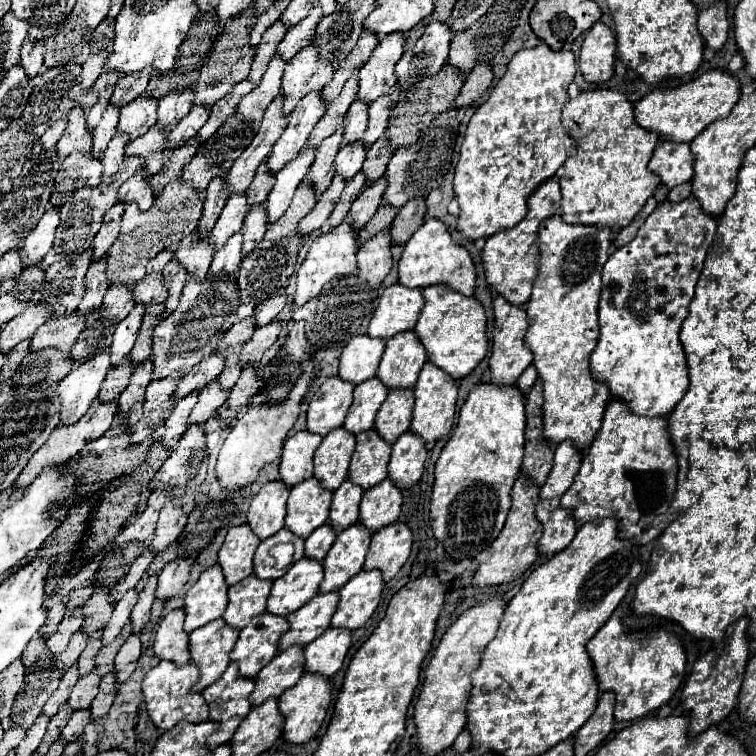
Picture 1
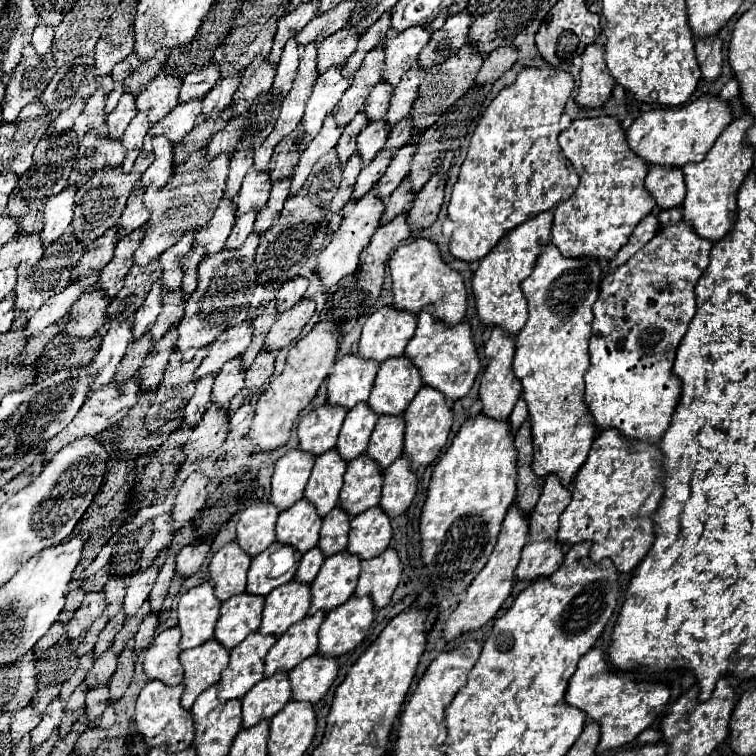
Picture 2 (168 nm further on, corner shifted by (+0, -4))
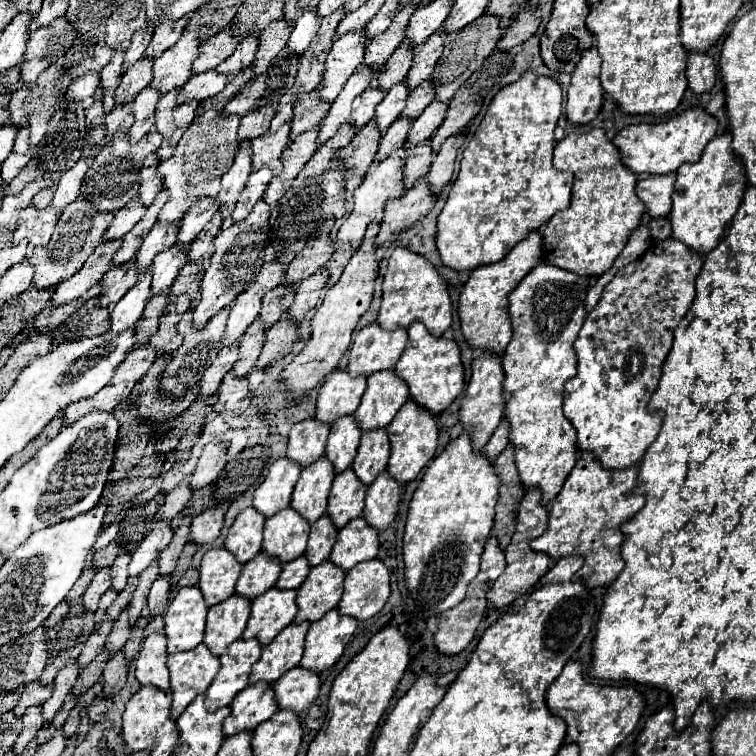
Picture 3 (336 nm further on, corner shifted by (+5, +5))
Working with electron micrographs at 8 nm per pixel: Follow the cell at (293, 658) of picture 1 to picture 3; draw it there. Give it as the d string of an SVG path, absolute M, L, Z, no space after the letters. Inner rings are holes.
M250 684L230 704L230 714L224 718L224 736L234 736L238 732L254 732L260 722L266 722L276 712L276 702L272 702L272 686Z

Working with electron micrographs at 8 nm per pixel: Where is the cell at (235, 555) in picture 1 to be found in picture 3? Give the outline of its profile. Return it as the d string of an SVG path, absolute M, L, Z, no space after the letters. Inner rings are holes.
M216 548L204 554L198 588L204 594L206 606L216 606L234 594L240 570L242 566L236 562L236 558L232 558L232 554L228 554L228 550Z

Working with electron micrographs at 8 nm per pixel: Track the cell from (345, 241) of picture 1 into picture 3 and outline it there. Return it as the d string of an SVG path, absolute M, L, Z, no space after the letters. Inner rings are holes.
M396 152L396 154L390 154L388 158L384 158L382 162L378 162L376 166L372 166L366 172L364 182L354 192L354 210L338 230L338 240L340 242L352 242L354 246L358 246L362 242L362 236L364 236L368 224L372 220L382 220L386 200L398 198L400 194L404 194L404 170L402 168L404 168L404 158L402 158L400 152Z

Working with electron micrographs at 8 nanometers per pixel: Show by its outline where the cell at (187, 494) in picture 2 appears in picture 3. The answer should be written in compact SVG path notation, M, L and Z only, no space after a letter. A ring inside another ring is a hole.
M212 440L210 444L206 444L198 460L198 466L192 474L192 490L200 490L212 484L226 464L228 464L228 456L226 456L226 448L222 446L222 440Z

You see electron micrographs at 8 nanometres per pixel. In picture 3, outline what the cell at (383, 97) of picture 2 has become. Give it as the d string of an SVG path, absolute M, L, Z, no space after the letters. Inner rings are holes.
M406 40L396 48L396 52L384 64L384 72L380 72L378 76L378 86L388 92L396 82L402 82L408 70L412 68L412 60L414 60L414 46Z

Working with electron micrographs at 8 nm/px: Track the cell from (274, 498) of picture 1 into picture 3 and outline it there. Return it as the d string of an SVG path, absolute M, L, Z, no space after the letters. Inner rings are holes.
M246 508L238 514L236 522L228 530L224 548L234 554L234 558L240 564L246 564L260 552L262 544L262 528L264 528L264 516L256 512L254 508Z

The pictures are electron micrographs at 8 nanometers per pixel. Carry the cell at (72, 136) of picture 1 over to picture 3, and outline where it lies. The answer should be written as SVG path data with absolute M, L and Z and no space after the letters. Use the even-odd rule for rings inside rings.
M118 48L112 56L112 60L102 68L102 80L100 80L100 86L104 88L104 110L112 110L116 106L116 100L114 100L114 92L120 84L120 78L122 78L122 62L124 62L124 54L126 50L124 48Z

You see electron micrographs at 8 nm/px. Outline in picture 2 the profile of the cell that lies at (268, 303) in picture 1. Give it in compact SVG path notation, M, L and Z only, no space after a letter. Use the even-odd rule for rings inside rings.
M295 277L293 281L287 281L277 291L277 297L275 297L275 309L277 309L277 313L285 313L293 305L297 305L301 301L301 297L305 295L307 285L309 285L309 281L305 277Z

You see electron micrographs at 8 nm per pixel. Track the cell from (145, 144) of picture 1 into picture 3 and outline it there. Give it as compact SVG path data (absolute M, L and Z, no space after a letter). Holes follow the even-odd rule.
M216 70L194 74L188 80L188 84L184 84L184 88L178 96L178 102L186 102L190 98L202 98L202 100L212 98L224 90L226 82L228 82L228 74L220 74Z

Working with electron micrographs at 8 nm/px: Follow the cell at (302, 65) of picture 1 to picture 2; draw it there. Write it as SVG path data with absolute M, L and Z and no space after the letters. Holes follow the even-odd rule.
M343 27L317 45L317 71L325 73L329 67L339 67L355 51L359 35L353 27Z

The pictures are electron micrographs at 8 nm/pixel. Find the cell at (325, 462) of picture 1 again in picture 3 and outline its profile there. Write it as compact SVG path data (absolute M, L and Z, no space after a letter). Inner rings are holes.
M322 456L312 466L302 468L300 480L296 482L296 488L292 492L292 508L310 524L320 518L320 514L326 512L328 494L334 480L332 464Z

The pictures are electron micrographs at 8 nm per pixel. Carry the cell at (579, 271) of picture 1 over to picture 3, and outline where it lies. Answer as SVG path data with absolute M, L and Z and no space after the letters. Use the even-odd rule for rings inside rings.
M540 262L510 294L510 322L512 322L512 340L502 356L504 368L504 418L508 420L510 434L508 442L514 446L516 468L520 474L520 482L524 488L540 488L542 490L542 506L546 506L562 488L570 470L578 460L576 450L576 432L572 424L562 414L562 396L564 384L576 376L576 352L574 340L584 324L586 310L584 298L588 290L590 278L580 278L576 274L568 274L556 266L546 266Z

